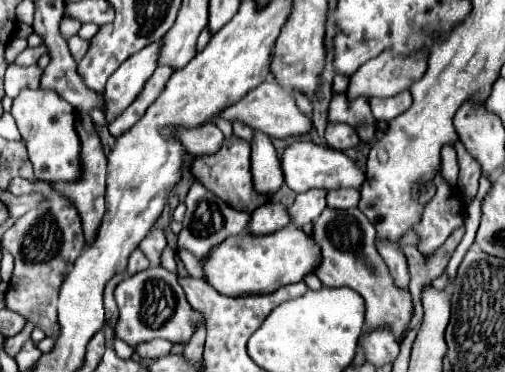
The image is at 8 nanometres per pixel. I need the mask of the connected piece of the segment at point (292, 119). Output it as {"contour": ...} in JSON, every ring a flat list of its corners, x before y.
{"contour":[[263,82,261,86,257,86,253,92,249,92,243,100,239,100,237,104,221,110,221,114,217,114,215,118,207,120,207,122,217,122,219,118,229,120,229,122,243,122,253,130,265,132,271,138,287,138,287,136,295,136,295,134,305,134,311,130,311,118,303,116,295,104,295,98,291,92,287,92,285,88,277,86,277,82]]}

